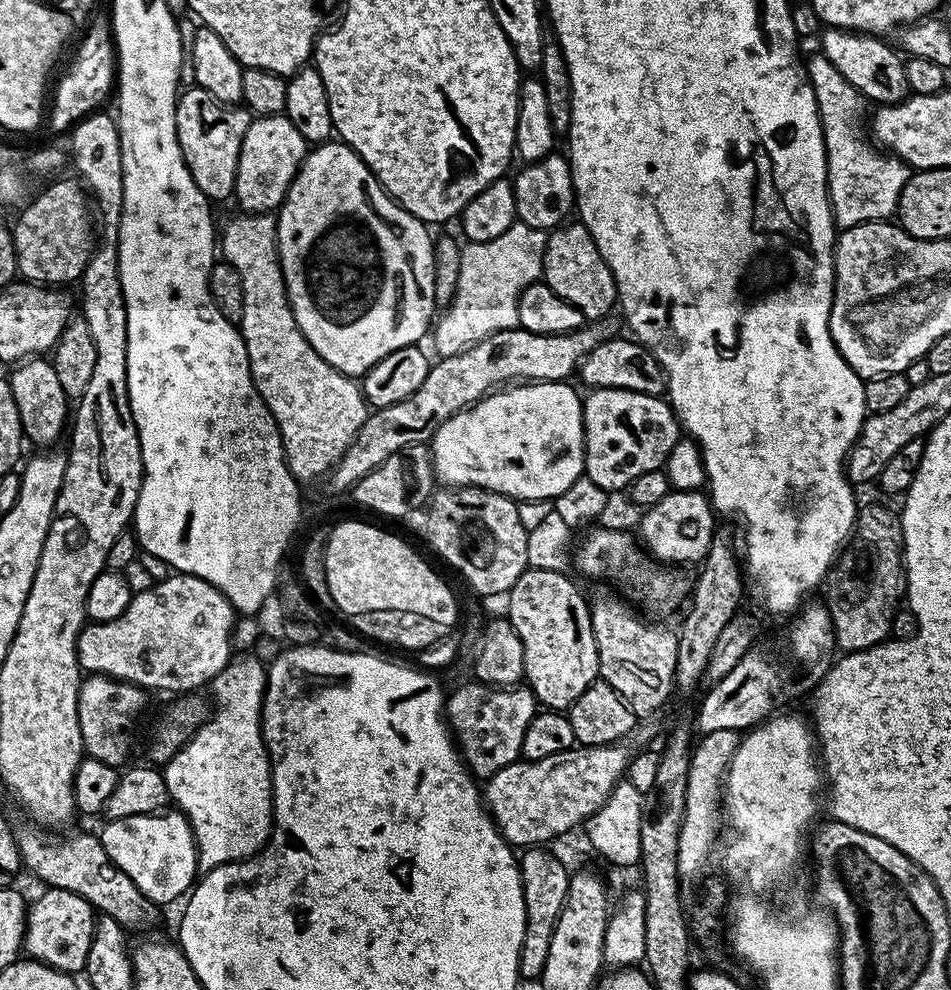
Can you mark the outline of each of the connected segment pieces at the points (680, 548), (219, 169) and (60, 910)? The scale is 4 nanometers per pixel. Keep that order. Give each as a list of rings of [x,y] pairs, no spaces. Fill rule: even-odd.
[[[670,490],[662,502],[655,504],[641,515],[638,536],[643,547],[657,561],[665,560],[668,564],[699,565],[710,550],[712,538],[717,531],[718,519],[711,499],[703,491],[677,492]]]
[[[195,86],[185,87],[176,102],[176,133],[178,146],[188,163],[188,169],[196,185],[204,191],[209,201],[224,200],[236,190],[238,158],[242,150],[242,138],[254,118],[243,106],[223,104],[206,90]]]
[[[48,888],[37,898],[36,901],[29,903],[26,908],[26,919],[24,922],[24,942],[23,951],[31,959],[41,960],[43,964],[49,964],[60,972],[78,974],[84,972],[86,958],[90,954],[90,942],[96,929],[97,913],[94,911],[90,902],[70,890],[61,888]]]

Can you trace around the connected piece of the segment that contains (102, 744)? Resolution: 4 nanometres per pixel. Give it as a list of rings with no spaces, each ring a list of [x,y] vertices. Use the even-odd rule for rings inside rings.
[[[89,675],[81,683],[78,694],[78,726],[82,730],[85,753],[103,764],[127,765],[132,739],[136,736],[136,723],[148,704],[148,696],[149,693],[136,684],[113,680],[110,676]]]

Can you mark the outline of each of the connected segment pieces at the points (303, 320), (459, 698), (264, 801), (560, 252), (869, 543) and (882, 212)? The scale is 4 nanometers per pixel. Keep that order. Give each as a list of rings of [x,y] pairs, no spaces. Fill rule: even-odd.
[[[325,142],[313,147],[304,158],[299,174],[288,191],[288,198],[280,205],[276,216],[276,250],[280,254],[280,269],[284,275],[284,285],[288,291],[288,301],[292,307],[294,318],[302,330],[302,334],[314,346],[316,353],[330,366],[337,368],[342,374],[353,378],[363,377],[386,354],[394,354],[394,350],[402,350],[411,344],[419,345],[424,331],[429,331],[433,323],[432,308],[437,307],[434,298],[434,236],[431,236],[429,225],[412,216],[401,208],[384,187],[376,180],[375,174],[364,164],[354,149],[343,142]]]
[[[471,683],[450,692],[446,719],[468,771],[477,781],[487,782],[498,770],[521,759],[522,738],[526,738],[526,730],[536,716],[538,701],[526,686],[494,688],[490,684]]]
[[[256,654],[239,656],[229,660],[228,665],[212,679],[210,696],[214,701],[214,711],[208,721],[162,768],[171,803],[188,819],[192,828],[196,839],[196,863],[201,873],[253,856],[267,844],[268,835],[272,833],[272,761],[268,759],[264,729],[260,727],[268,674],[265,661]]]
[[[568,222],[548,232],[542,280],[554,294],[582,310],[585,321],[603,321],[603,316],[617,307],[614,274],[610,266],[606,266],[606,258],[602,258],[590,230],[582,223]]]
[[[868,504],[859,509],[852,535],[840,549],[835,561],[834,571],[827,577],[826,603],[832,614],[832,629],[836,635],[836,646],[841,653],[861,652],[870,646],[878,646],[893,635],[892,619],[902,608],[906,596],[906,573],[904,570],[904,531],[899,515],[891,512],[884,504]]]
[[[813,54],[806,60],[806,71],[814,90],[820,125],[824,131],[828,201],[832,203],[832,218],[837,229],[853,228],[875,220],[887,221],[895,217],[900,206],[900,195],[910,175],[908,165],[891,154],[877,150],[870,143],[865,129],[863,132],[856,121],[860,116],[860,104],[862,105],[860,91],[850,86],[850,82],[846,82],[842,74],[838,74],[838,69],[830,63],[830,58]]]

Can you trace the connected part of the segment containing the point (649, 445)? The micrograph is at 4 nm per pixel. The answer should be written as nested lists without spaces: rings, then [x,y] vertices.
[[[593,388],[583,397],[584,401],[584,471],[590,482],[605,492],[627,489],[638,474],[650,474],[650,470],[663,468],[670,450],[682,439],[682,429],[667,399],[638,394],[617,388]]]

